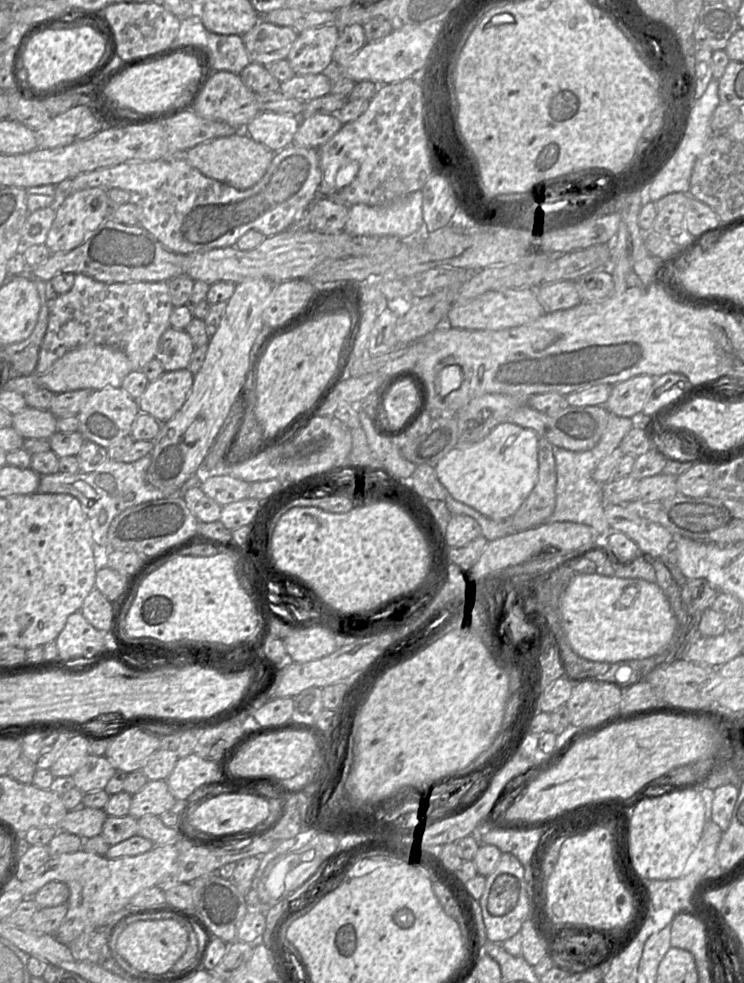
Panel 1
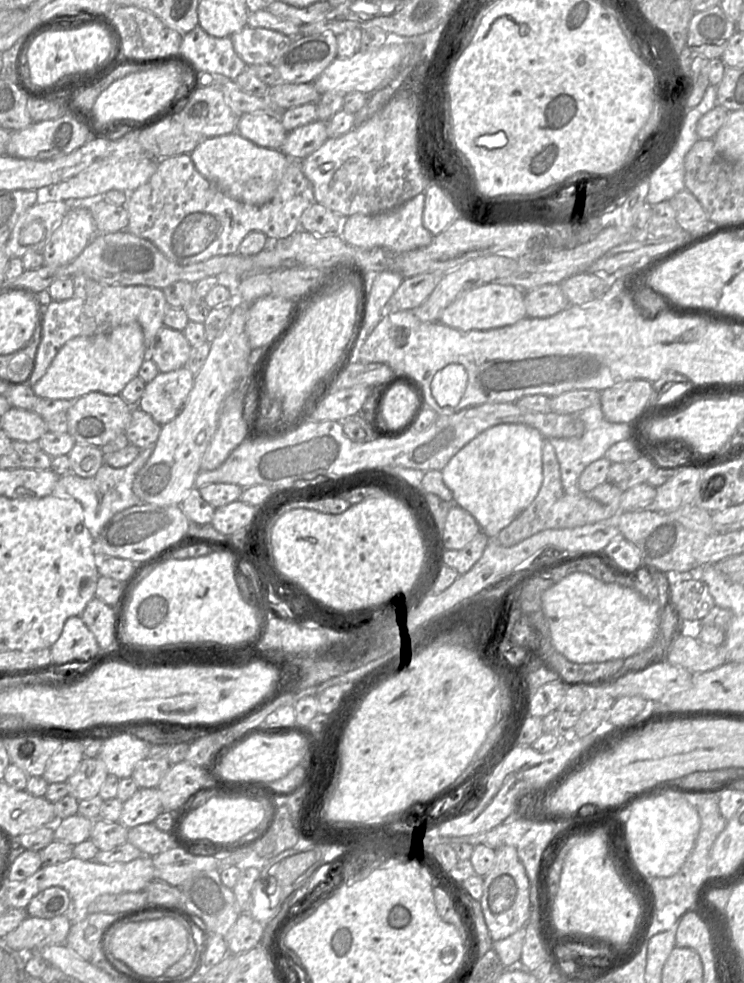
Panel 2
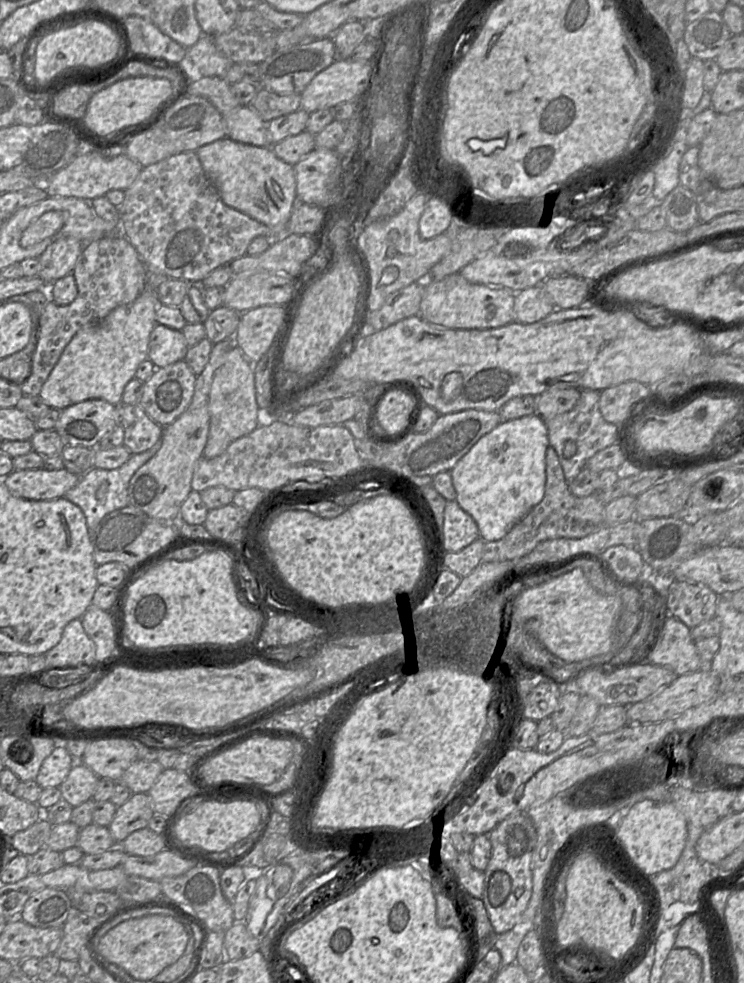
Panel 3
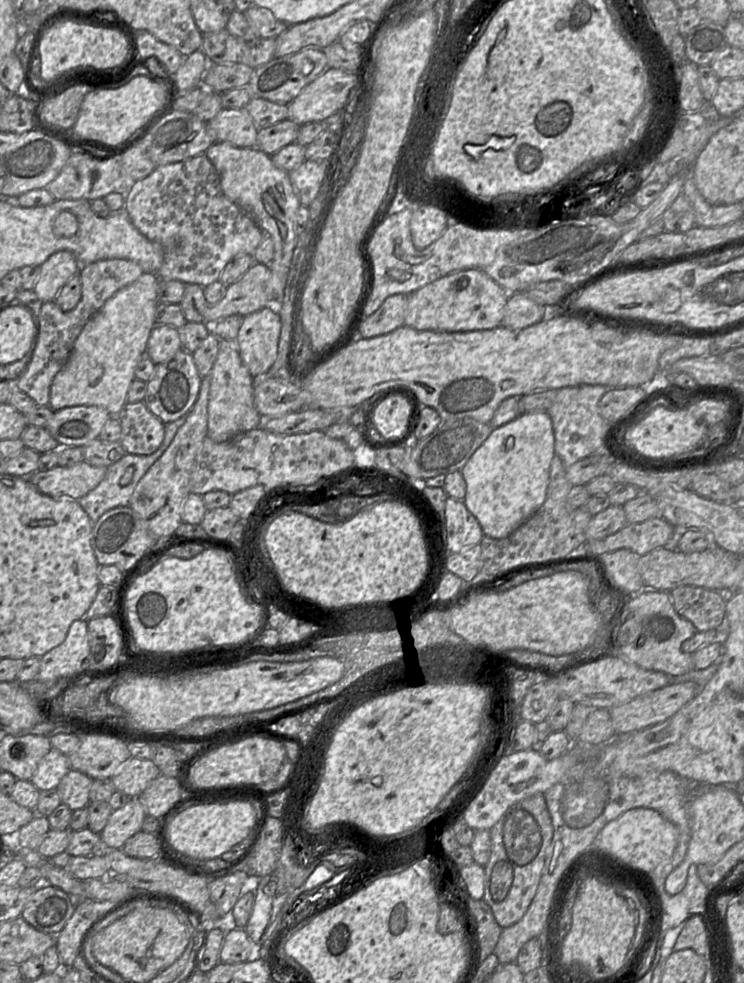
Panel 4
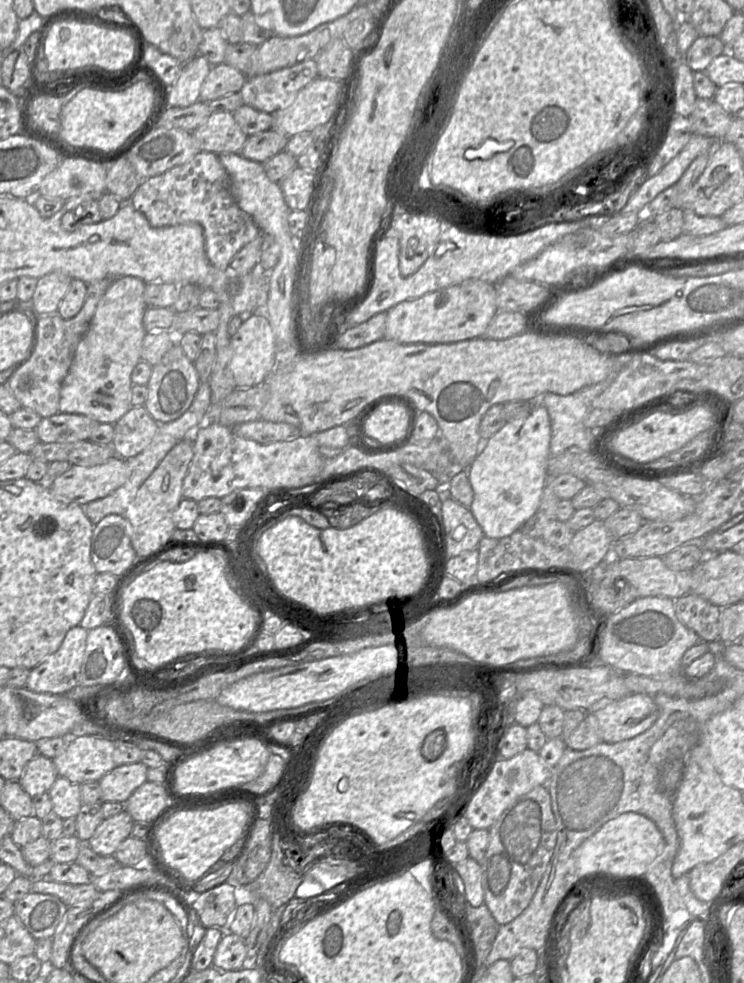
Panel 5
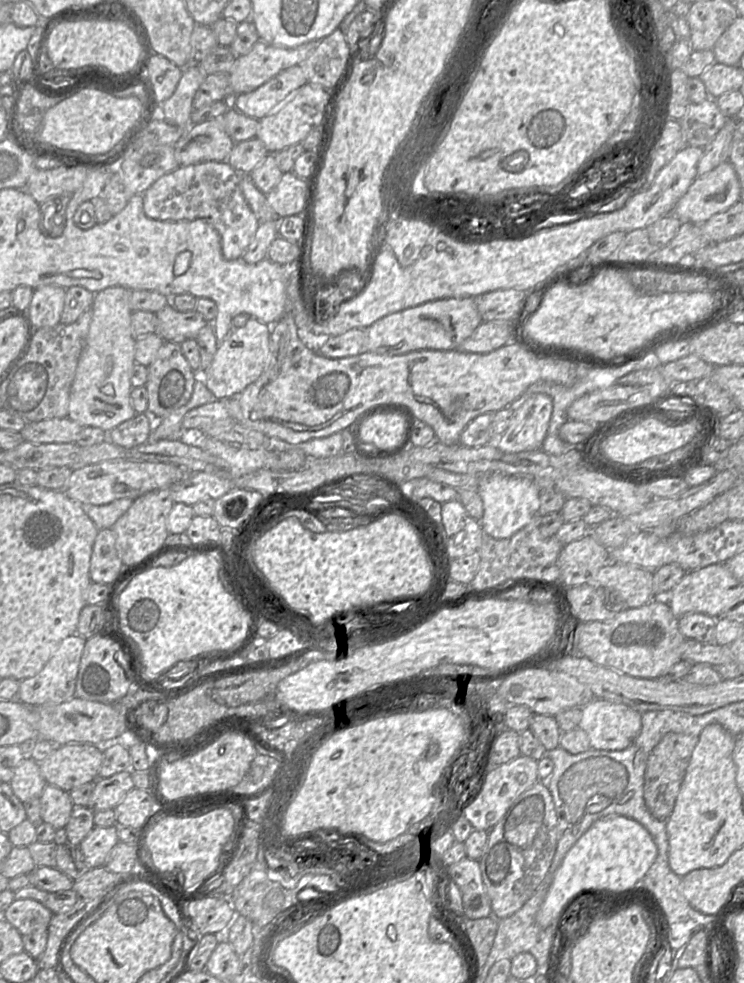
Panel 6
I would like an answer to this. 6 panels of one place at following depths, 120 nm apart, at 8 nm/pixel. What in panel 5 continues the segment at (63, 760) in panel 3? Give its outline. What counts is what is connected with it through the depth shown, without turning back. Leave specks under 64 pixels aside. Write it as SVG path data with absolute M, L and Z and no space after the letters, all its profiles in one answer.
M37 754L26 765L19 783L33 798L49 792L58 777L53 759Z

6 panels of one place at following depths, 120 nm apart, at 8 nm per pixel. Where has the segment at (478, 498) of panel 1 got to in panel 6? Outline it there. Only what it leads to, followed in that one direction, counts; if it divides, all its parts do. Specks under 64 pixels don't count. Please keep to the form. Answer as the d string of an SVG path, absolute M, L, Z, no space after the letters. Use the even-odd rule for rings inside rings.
M536 393L514 406L506 431L495 440L505 453L539 450L546 437L553 411L553 401L544 393ZM500 473L482 474L477 491L483 501L482 531L495 539L506 539L531 523L540 508L541 489L529 478Z

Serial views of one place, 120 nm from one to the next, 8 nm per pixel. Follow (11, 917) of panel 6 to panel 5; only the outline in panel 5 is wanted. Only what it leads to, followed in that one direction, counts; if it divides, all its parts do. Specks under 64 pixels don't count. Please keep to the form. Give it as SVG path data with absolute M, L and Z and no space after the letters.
M29 892L14 905L14 915L36 940L52 939L69 908L55 895L35 892Z

